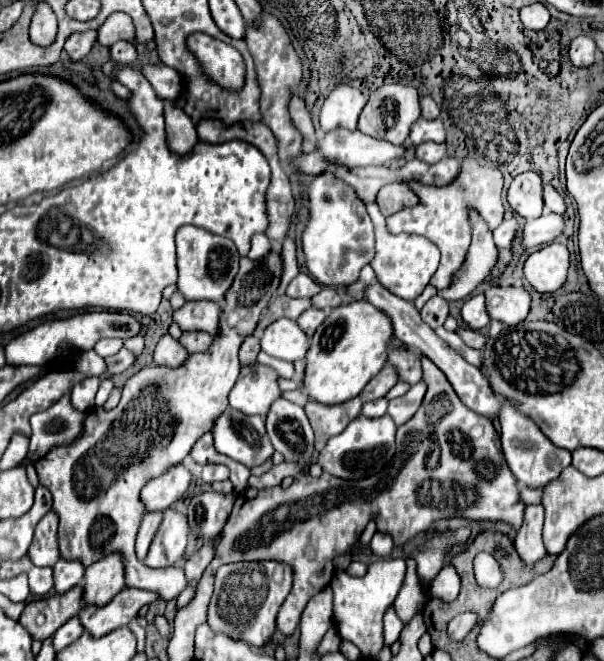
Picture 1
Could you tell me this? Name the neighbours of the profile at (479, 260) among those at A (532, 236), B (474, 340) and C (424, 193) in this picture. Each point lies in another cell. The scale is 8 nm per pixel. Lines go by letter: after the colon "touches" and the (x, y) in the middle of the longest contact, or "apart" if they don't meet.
A: apart
B: apart
C: touches (470, 240)

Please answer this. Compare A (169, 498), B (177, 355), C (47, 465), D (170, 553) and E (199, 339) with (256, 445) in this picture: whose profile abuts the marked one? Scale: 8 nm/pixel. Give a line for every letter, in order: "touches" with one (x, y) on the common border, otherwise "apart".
A: apart
B: apart
C: touches (218, 417)
D: apart
E: apart

